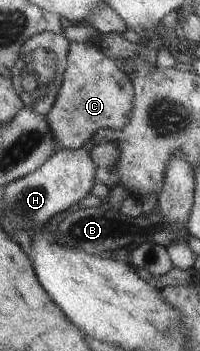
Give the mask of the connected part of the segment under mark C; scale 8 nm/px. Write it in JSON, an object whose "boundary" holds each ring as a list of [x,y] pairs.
{"boundary":[[[72,42],[69,49],[64,83],[47,118],[59,149],[78,151],[90,146],[94,133],[102,129],[122,131],[130,123],[136,95],[131,77],[112,58],[112,53],[104,53],[101,44]]]}

